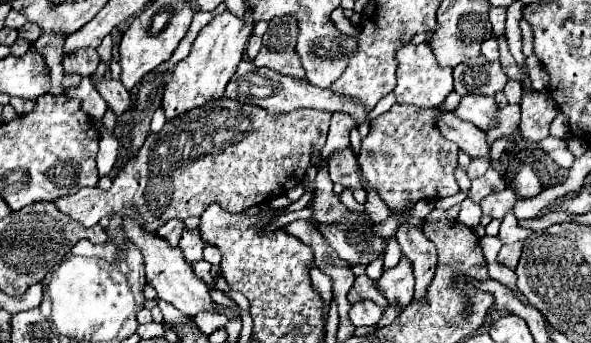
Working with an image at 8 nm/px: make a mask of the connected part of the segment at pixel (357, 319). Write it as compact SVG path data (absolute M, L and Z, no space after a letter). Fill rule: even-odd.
M359 301L349 309L349 319L355 327L361 325L377 325L381 319L383 311L379 305L375 305L373 301Z

